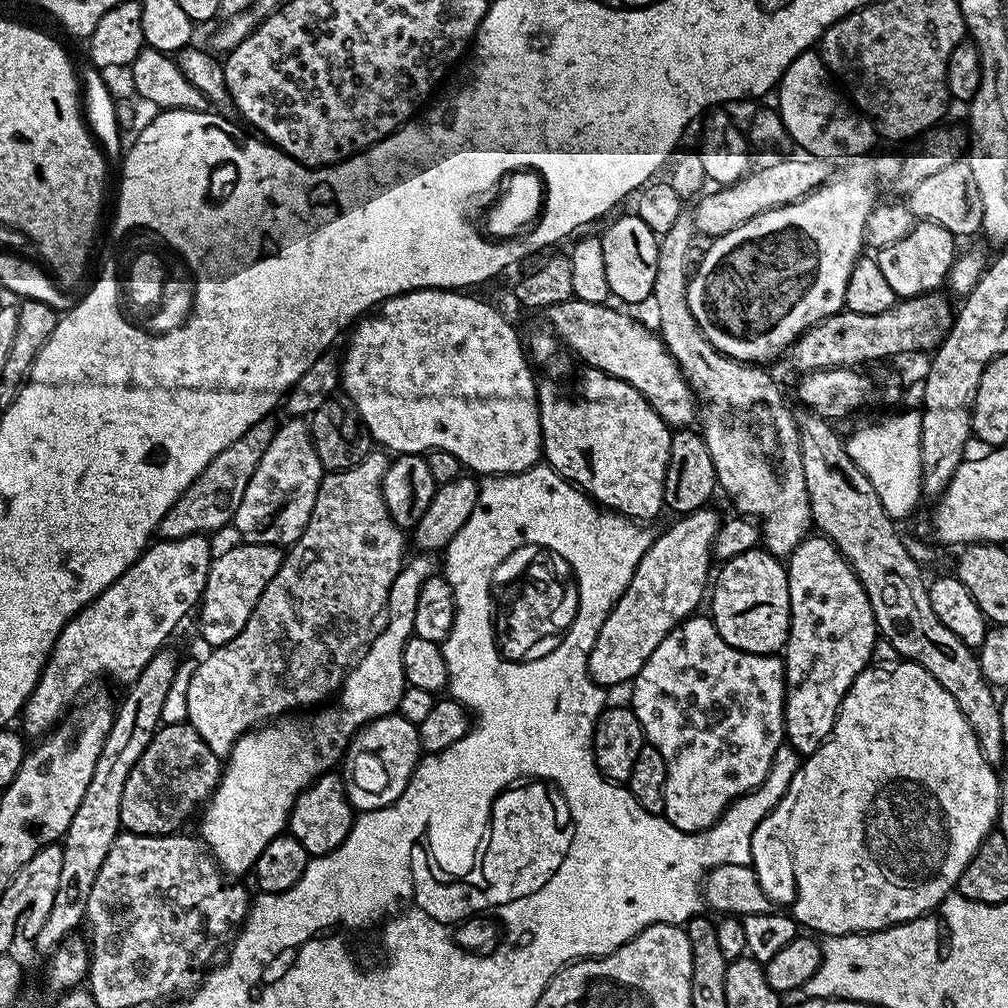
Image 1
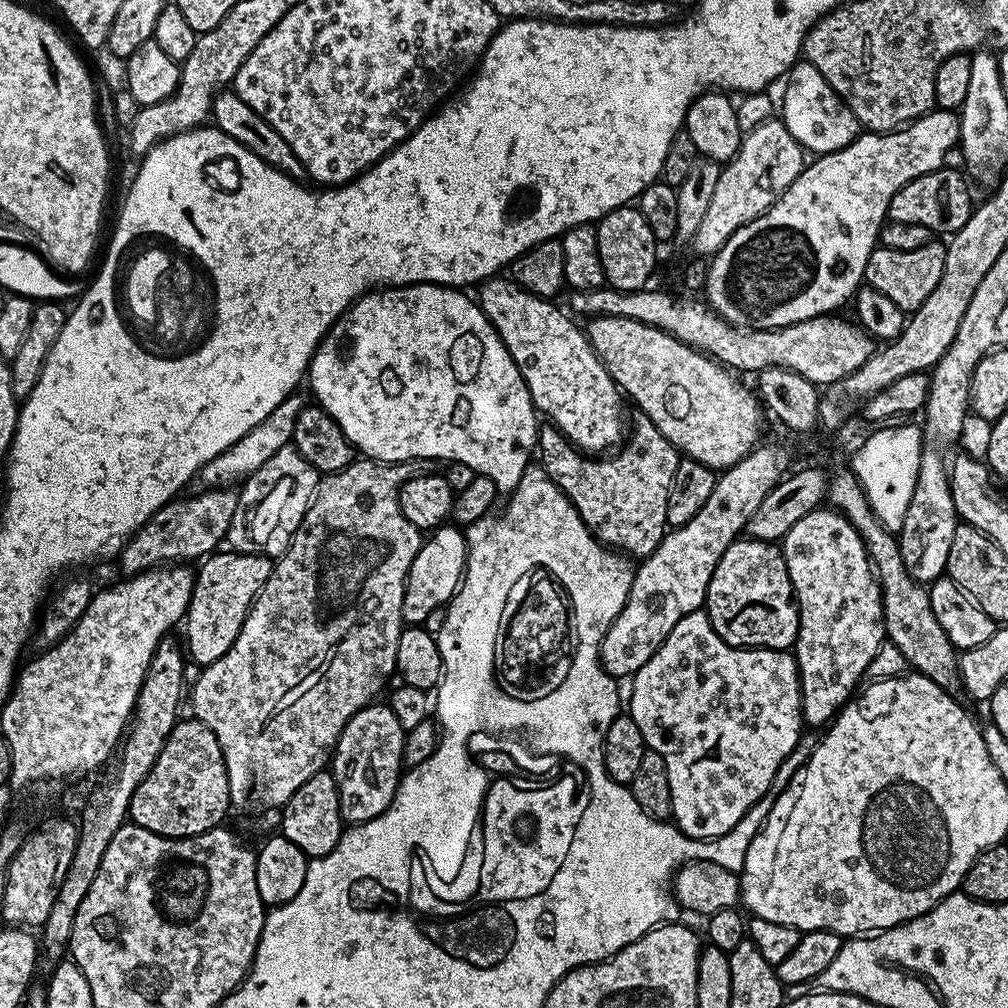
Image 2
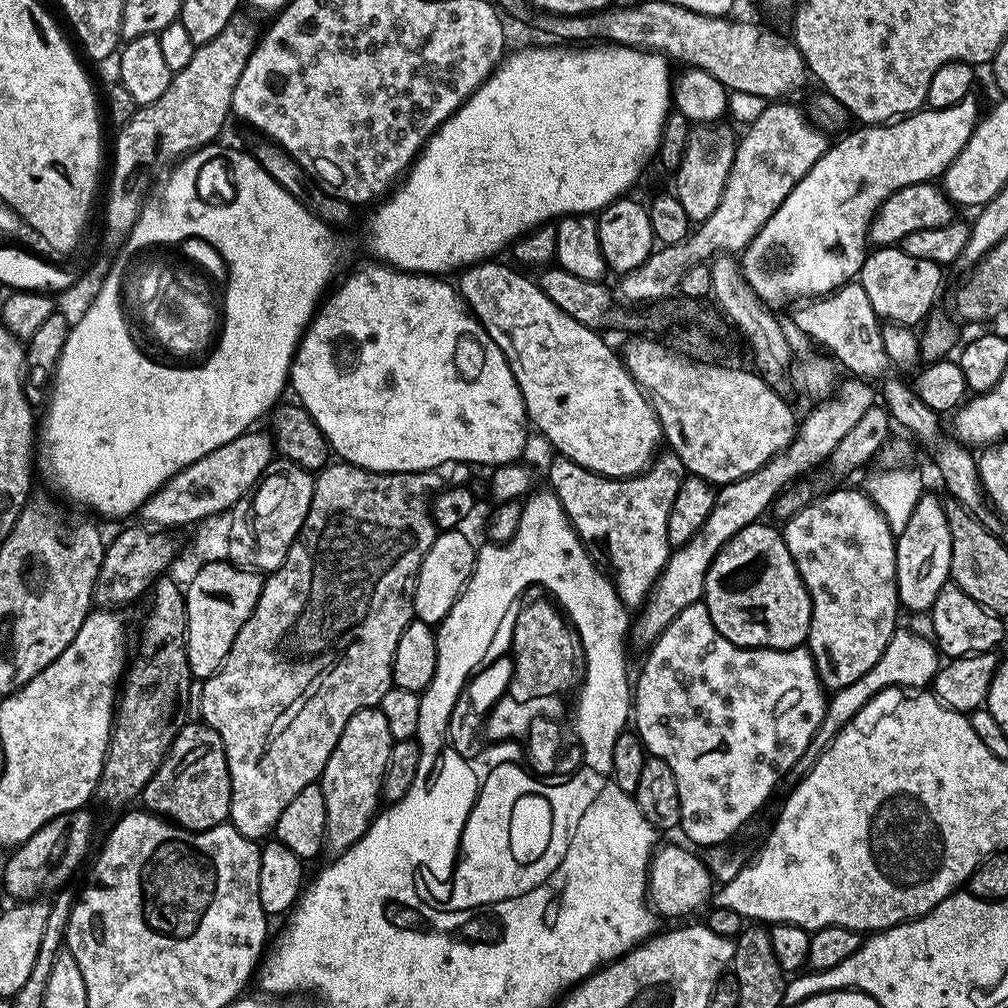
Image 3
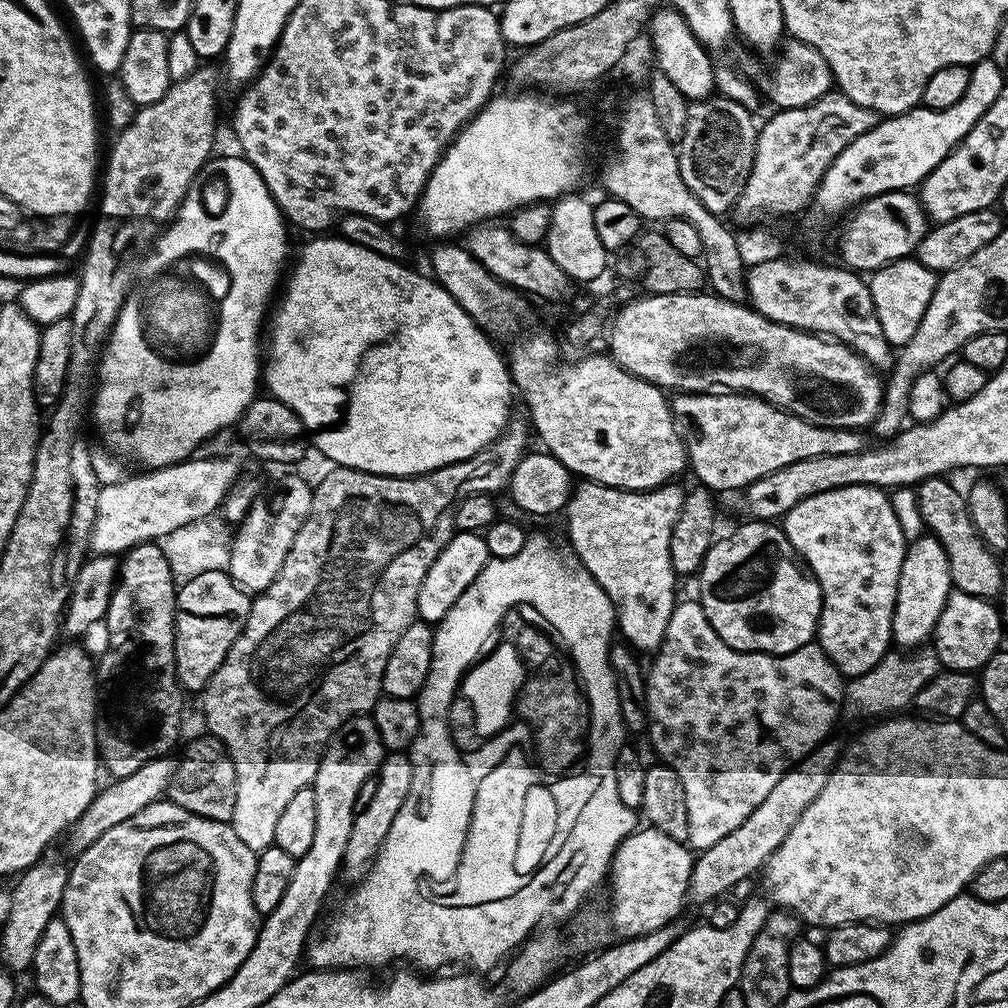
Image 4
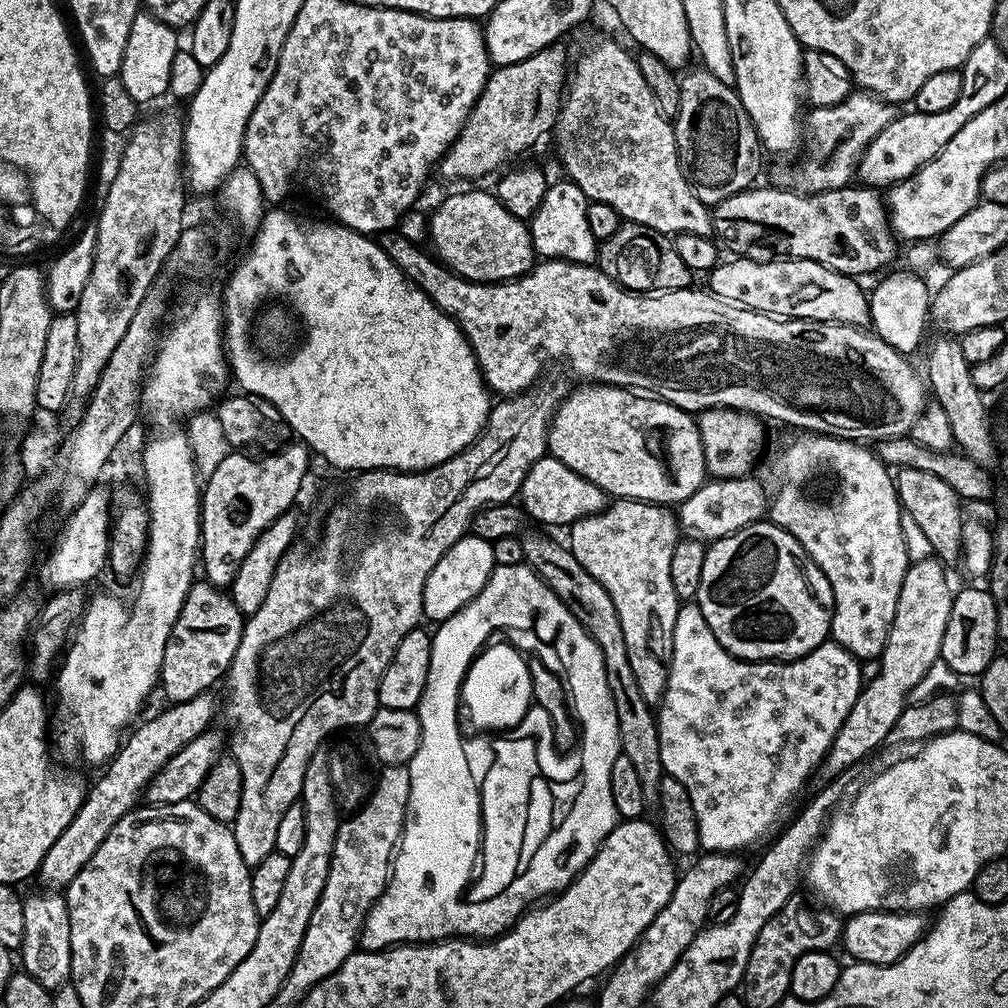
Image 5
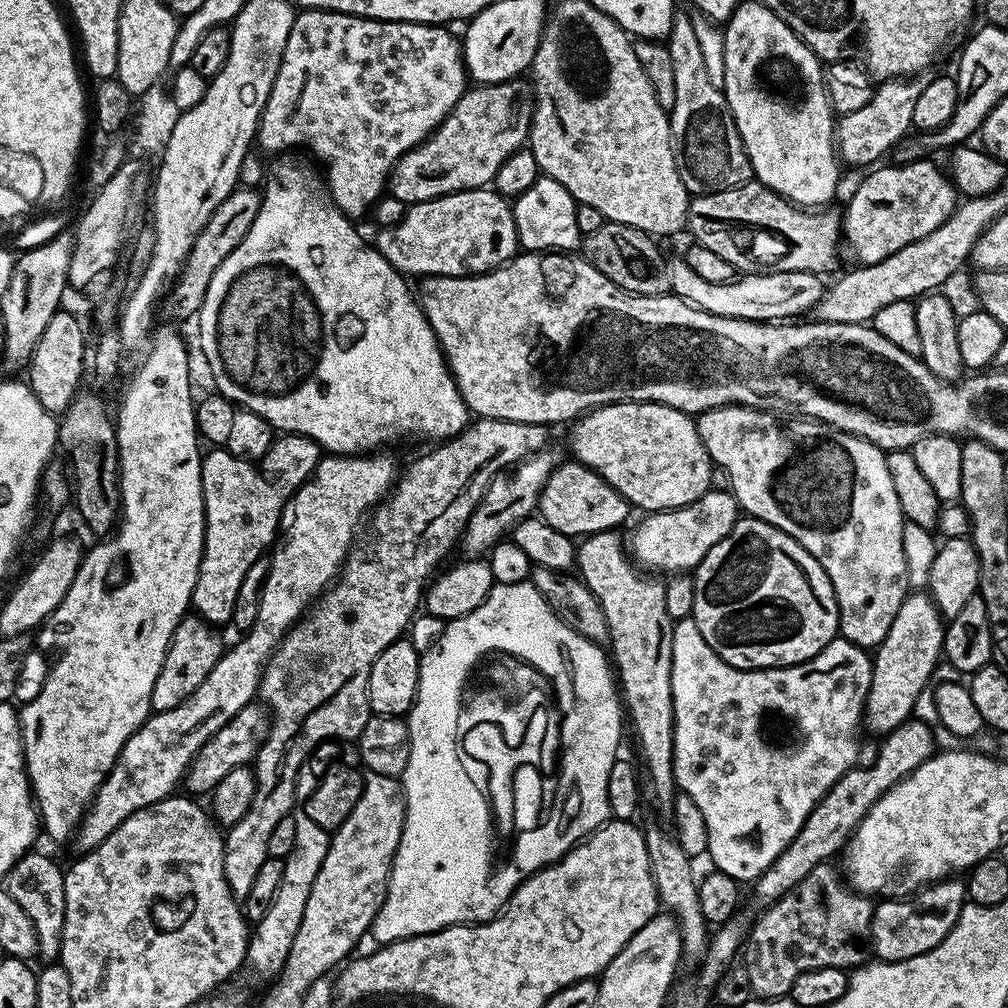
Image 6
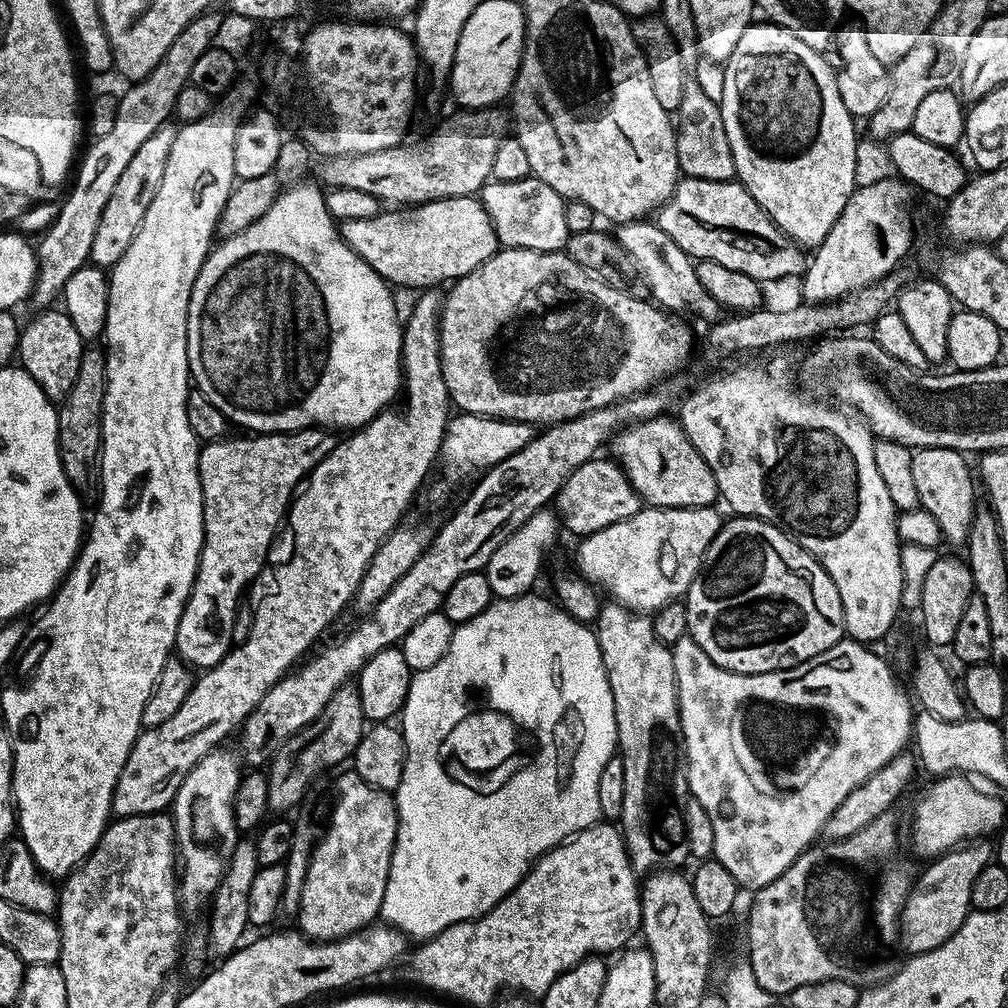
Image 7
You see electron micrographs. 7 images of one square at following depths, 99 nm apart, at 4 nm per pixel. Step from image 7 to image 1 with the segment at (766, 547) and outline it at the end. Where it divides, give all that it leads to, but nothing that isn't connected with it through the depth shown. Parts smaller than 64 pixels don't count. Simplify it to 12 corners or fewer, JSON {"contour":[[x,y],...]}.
{"contour":[[757,546],[723,561],[710,618],[727,644],[779,653],[788,570]]}

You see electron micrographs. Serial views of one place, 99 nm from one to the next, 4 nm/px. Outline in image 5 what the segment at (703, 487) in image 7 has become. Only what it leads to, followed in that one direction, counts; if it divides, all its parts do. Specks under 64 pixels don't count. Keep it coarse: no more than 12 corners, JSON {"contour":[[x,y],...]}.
{"contour":[[588,382],[548,452],[609,497],[679,506],[706,482],[697,421]]}

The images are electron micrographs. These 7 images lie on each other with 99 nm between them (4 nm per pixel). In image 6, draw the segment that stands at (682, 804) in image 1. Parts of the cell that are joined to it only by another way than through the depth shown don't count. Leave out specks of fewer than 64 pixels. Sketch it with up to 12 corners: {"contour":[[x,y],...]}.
{"contour":[[672,625],[674,778],[755,882],[857,767],[873,657]]}

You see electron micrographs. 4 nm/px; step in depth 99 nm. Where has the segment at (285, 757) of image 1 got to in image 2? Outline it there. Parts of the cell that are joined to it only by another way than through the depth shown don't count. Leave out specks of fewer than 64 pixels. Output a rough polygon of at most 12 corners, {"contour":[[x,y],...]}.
{"contour":[[459,527],[423,541],[402,594],[402,618],[423,625],[456,595],[468,558]]}

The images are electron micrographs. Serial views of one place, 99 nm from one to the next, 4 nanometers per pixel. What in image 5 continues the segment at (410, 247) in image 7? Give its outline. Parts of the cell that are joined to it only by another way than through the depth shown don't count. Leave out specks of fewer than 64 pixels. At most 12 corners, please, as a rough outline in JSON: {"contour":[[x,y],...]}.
{"contour":[[491,191],[456,192],[427,221],[436,259],[499,284],[538,263],[531,227]]}

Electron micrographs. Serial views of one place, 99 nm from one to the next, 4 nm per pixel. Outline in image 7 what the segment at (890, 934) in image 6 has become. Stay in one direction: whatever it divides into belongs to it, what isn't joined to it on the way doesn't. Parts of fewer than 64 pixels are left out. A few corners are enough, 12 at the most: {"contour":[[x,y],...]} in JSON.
{"contour":[[988,842],[935,857],[900,912],[909,953],[942,946],[973,911]]}

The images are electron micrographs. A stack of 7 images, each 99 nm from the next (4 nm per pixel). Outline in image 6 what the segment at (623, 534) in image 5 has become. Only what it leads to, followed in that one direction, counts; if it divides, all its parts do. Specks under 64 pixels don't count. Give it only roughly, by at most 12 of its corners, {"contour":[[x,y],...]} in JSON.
{"contour":[[613,530],[583,537],[579,578],[664,806],[674,778],[665,581],[639,576]]}

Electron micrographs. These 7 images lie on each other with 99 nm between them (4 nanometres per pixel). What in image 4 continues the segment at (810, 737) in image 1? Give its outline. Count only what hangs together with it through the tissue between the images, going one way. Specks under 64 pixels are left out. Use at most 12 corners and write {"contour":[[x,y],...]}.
{"contour":[[889,493],[782,517],[824,603],[820,647],[866,675],[893,643],[906,547]]}

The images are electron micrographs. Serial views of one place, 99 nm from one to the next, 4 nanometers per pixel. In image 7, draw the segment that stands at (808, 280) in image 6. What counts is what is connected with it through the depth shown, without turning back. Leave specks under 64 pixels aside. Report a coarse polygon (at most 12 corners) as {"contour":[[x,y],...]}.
{"contour":[[654,222],[614,235],[659,307],[708,320],[722,307],[698,282],[692,258]]}

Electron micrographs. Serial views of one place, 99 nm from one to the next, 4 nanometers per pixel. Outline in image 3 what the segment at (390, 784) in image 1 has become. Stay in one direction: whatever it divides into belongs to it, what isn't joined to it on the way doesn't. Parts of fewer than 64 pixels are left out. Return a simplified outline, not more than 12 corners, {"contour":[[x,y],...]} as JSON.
{"contour":[[380,707],[358,710],[318,781],[327,851],[345,852],[382,804],[393,746]]}

